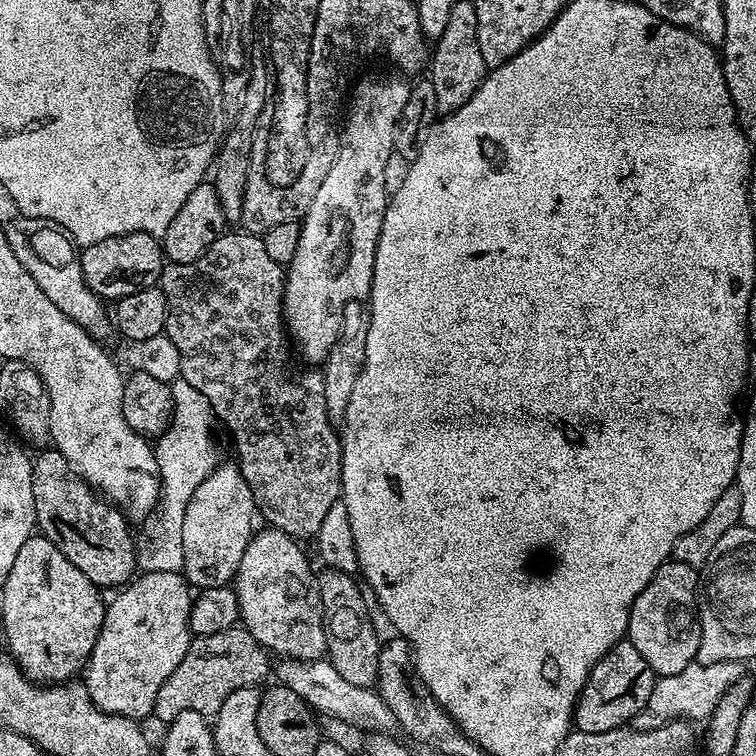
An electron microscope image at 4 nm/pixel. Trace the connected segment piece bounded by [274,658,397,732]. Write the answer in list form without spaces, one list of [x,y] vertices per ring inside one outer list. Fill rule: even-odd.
[[[287,658],[275,665],[274,676],[281,684],[285,684],[298,698],[308,703],[309,708],[320,716],[333,716],[344,722],[350,722],[365,732],[392,732],[397,729],[394,714],[390,714],[390,706],[382,702],[380,693],[369,688],[352,686],[334,670],[327,658],[319,660],[290,660]]]

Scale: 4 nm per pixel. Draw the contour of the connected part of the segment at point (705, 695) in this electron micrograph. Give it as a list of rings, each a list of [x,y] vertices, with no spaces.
[[[739,660],[702,664],[693,662],[686,666],[686,670],[678,670],[678,674],[659,677],[650,690],[650,702],[642,706],[642,710],[634,717],[631,727],[637,732],[654,730],[666,726],[675,720],[689,722],[707,721],[718,706],[719,699],[735,684],[741,683],[745,665]]]

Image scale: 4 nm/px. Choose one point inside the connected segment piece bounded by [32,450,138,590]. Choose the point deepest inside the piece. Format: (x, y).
(93, 532)

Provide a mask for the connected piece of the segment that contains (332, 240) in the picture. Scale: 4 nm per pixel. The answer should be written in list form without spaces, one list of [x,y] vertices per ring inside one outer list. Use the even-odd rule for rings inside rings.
[[[395,75],[372,76],[351,89],[350,103],[342,120],[342,131],[338,136],[336,157],[330,166],[330,174],[326,174],[322,186],[318,186],[314,202],[310,202],[310,210],[304,215],[300,226],[298,250],[286,268],[282,297],[284,326],[287,335],[296,339],[297,350],[312,366],[323,365],[336,345],[340,336],[342,310],[355,300],[367,301],[372,290],[374,258],[378,250],[382,218],[390,199],[390,193],[386,190],[386,162],[394,150],[394,126],[398,122],[398,114],[402,114],[402,106],[406,98],[410,98],[409,81],[404,81],[407,79],[403,75]]]

